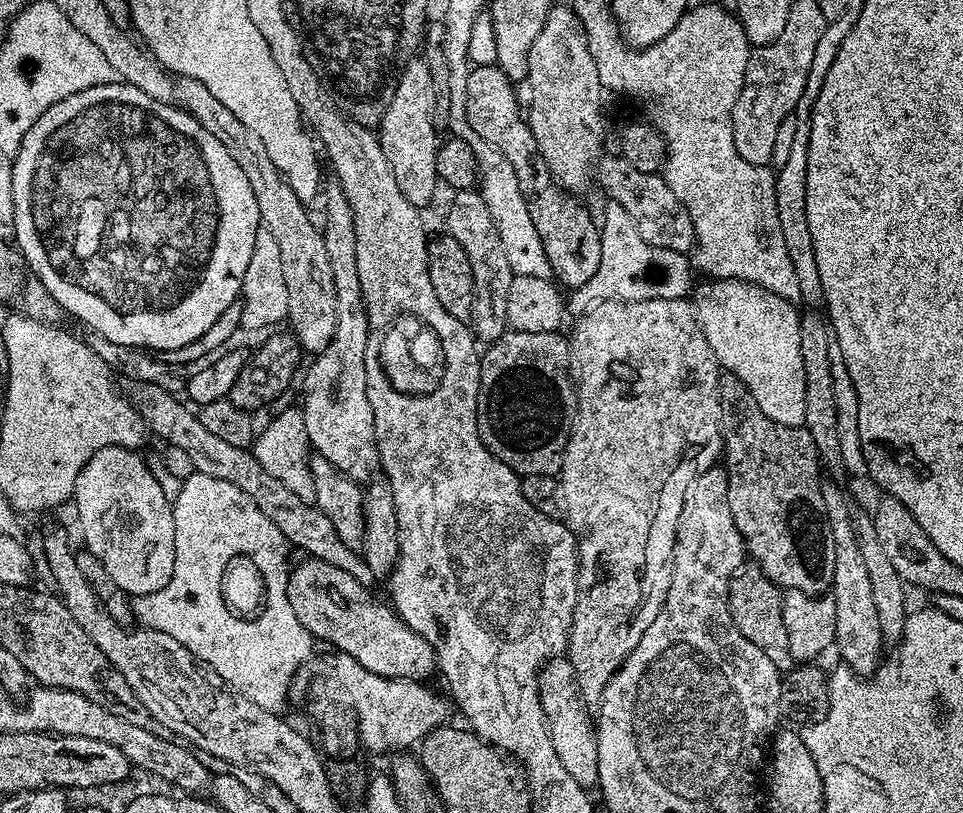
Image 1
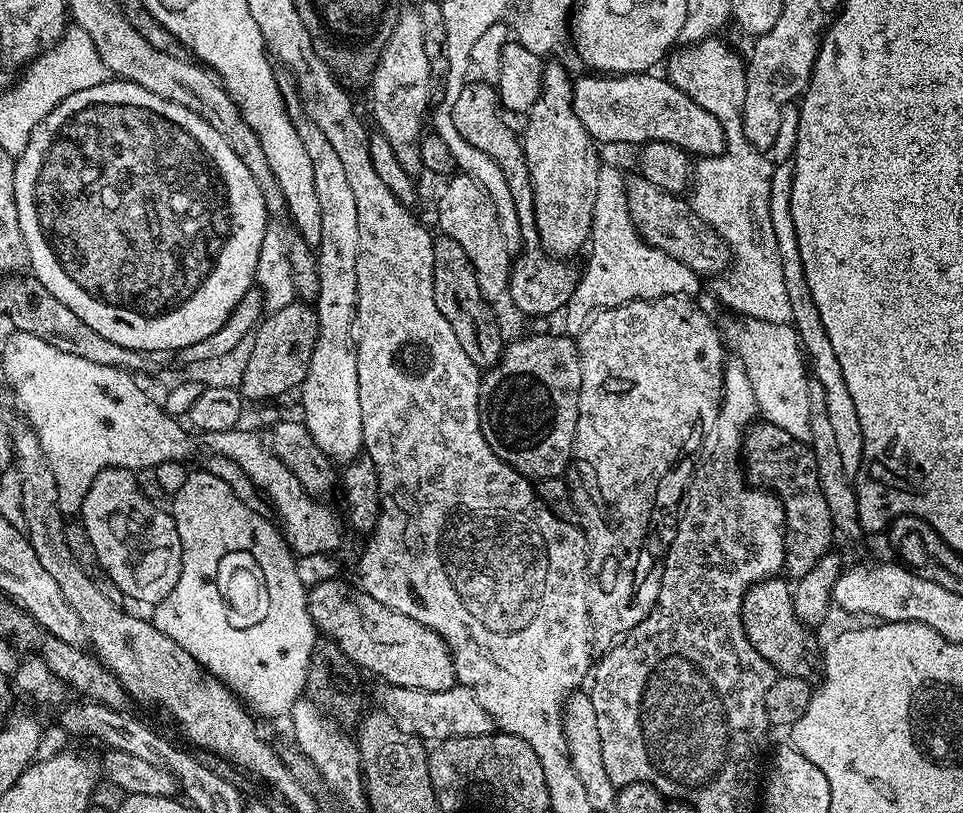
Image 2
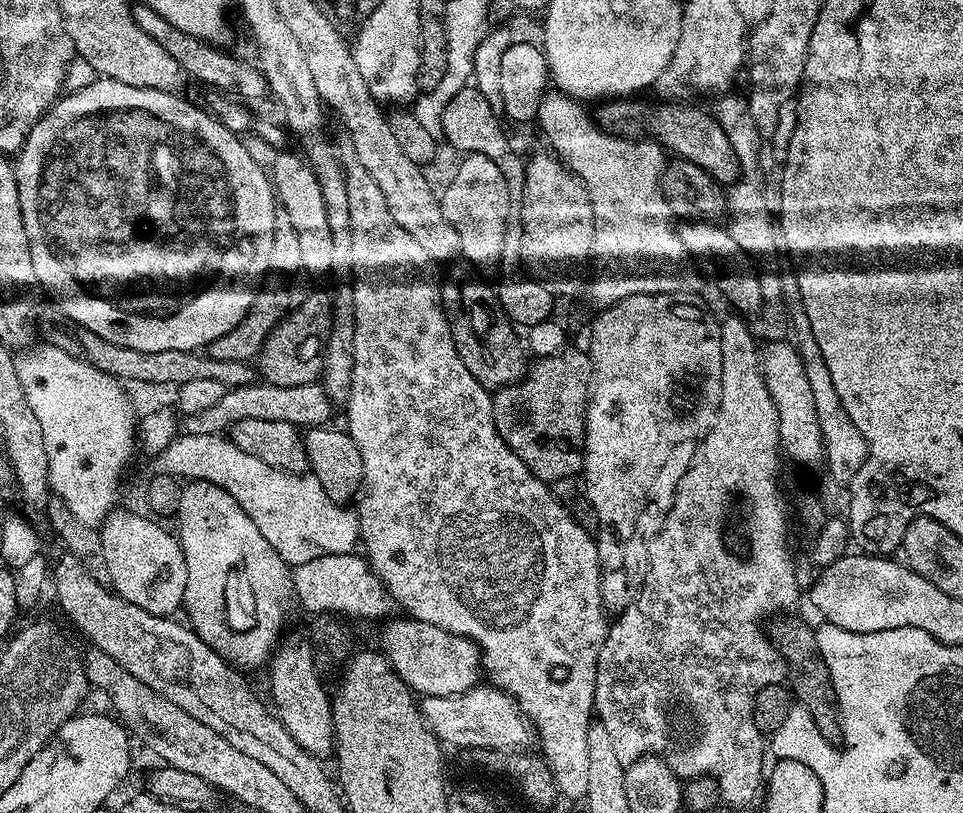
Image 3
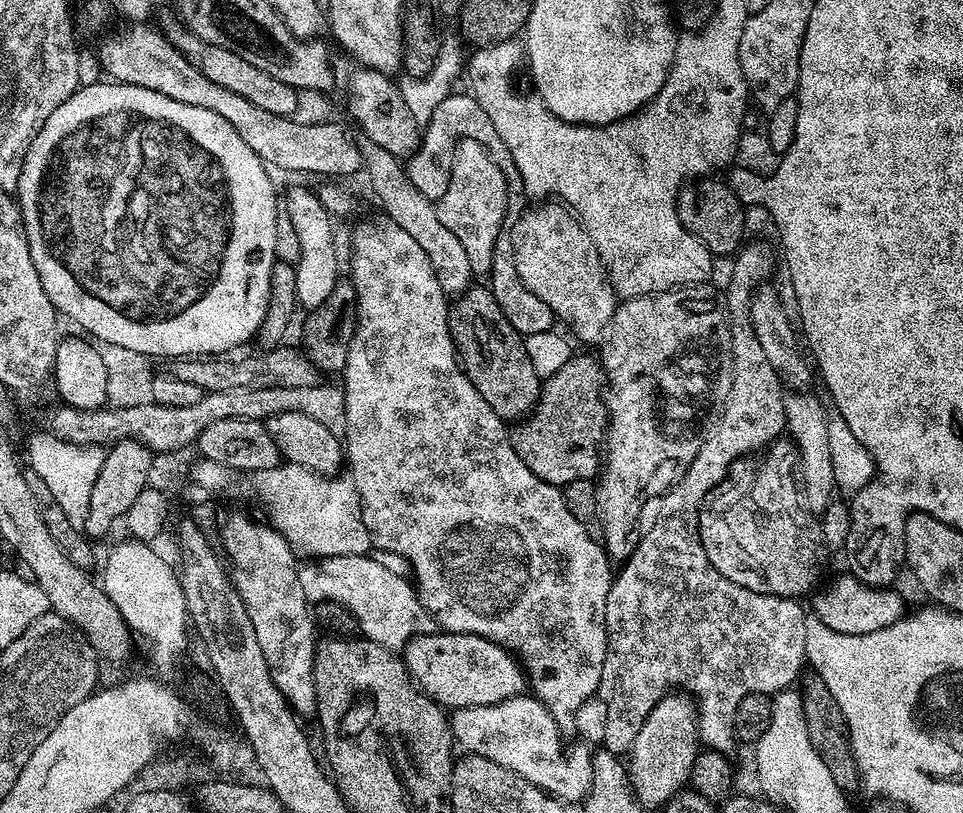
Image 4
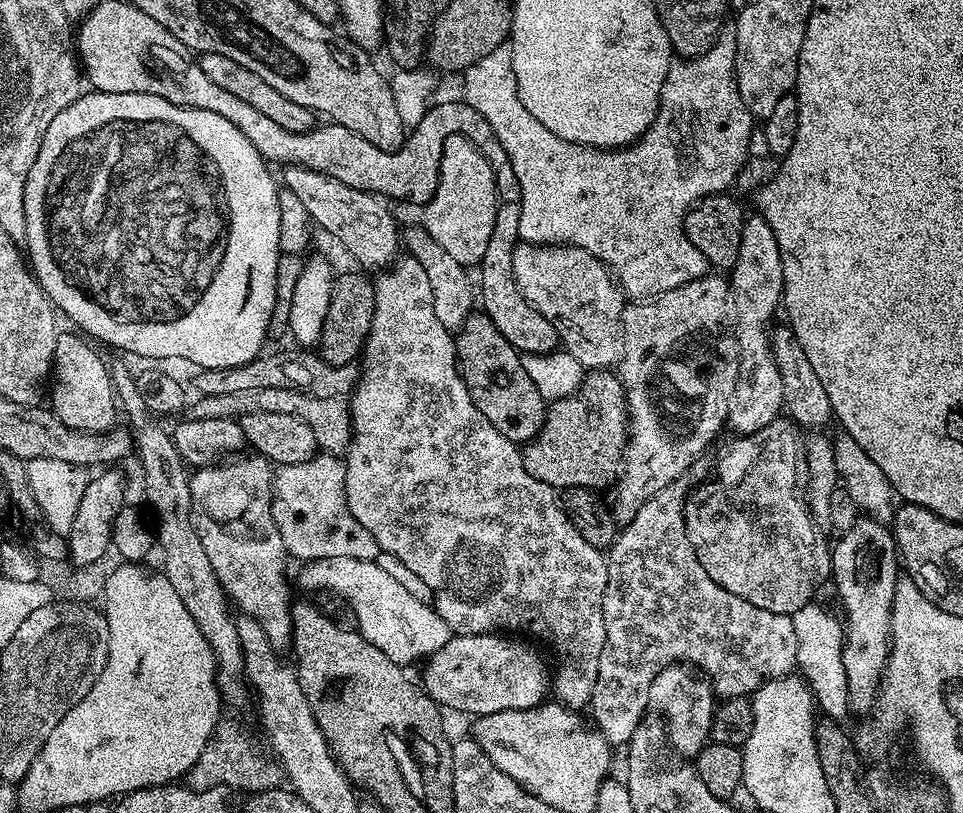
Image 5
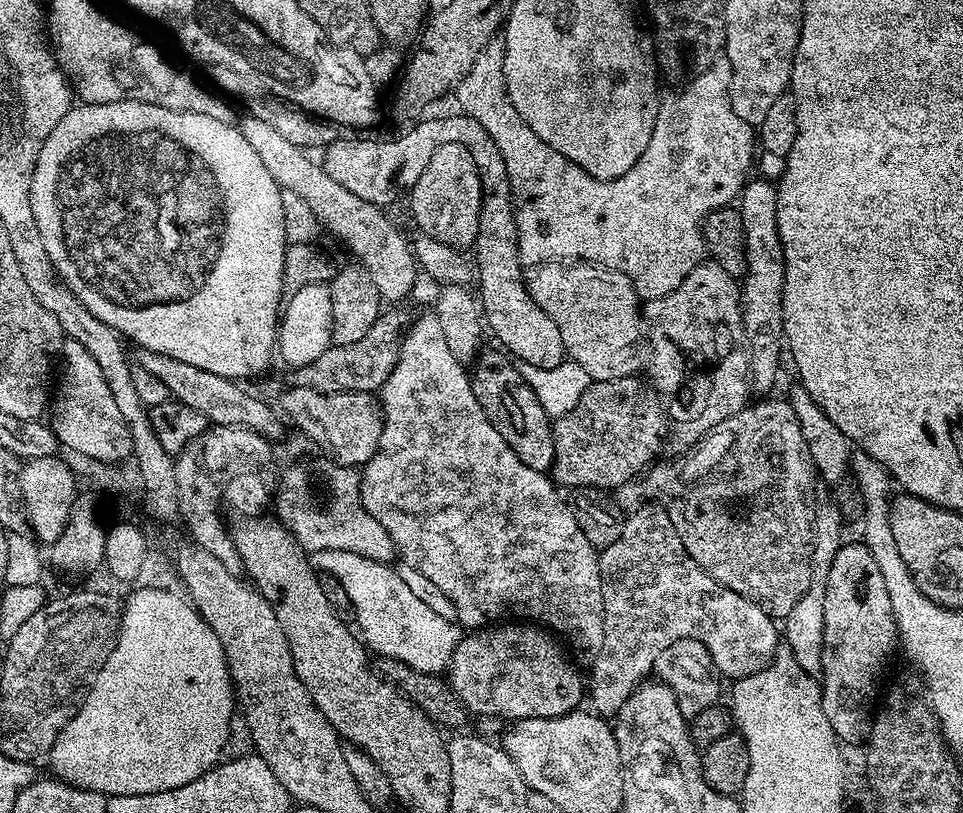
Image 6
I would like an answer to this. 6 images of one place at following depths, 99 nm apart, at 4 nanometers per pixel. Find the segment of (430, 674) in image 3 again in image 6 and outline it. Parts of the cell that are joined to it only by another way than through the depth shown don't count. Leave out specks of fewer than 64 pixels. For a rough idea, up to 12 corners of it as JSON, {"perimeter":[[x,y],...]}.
{"perimeter":[[543,627],[456,641],[446,679],[503,722],[581,707],[586,680]]}

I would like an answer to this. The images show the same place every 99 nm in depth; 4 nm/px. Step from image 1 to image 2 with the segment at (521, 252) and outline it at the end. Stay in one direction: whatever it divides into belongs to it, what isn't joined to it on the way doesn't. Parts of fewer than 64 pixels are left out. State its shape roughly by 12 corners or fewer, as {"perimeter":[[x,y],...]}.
{"perimeter":[[445,56],[434,132],[453,165],[486,190],[509,251],[523,243],[502,168],[466,142],[454,119],[471,63]]}

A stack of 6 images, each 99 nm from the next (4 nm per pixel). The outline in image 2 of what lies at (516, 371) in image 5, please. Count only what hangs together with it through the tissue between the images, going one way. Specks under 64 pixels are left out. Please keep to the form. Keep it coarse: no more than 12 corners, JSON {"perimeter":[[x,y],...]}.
{"perimeter":[[433,239],[434,302],[458,346],[493,368],[506,337],[466,250]]}

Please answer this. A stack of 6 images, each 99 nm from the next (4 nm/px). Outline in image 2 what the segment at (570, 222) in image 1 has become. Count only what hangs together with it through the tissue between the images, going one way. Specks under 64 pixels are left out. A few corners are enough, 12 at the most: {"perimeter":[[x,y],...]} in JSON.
{"perimeter":[[469,83],[455,115],[466,142],[502,168],[523,248],[507,299],[528,316],[559,313],[577,269],[540,276],[532,179],[497,89]]}

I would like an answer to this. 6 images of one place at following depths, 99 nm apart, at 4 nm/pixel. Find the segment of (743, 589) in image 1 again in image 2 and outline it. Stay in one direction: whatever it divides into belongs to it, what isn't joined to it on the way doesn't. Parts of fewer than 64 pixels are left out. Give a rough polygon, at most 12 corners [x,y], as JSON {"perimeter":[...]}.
{"perimeter":[[787,579],[742,598],[746,638],[782,676],[822,668],[813,629],[794,614]]}

